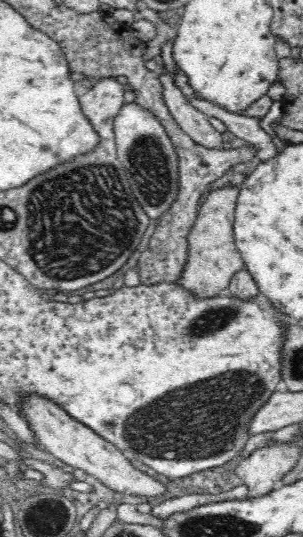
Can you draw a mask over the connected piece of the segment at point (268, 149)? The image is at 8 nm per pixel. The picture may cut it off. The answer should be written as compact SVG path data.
M189 97L189 100L191 100L193 106L199 108L209 117L223 121L227 125L228 131L233 132L237 138L246 141L251 148L255 148L256 154L262 161L275 155L277 145L275 145L273 137L259 126L259 118L243 117L238 113L229 112L215 102L201 101L191 97Z

